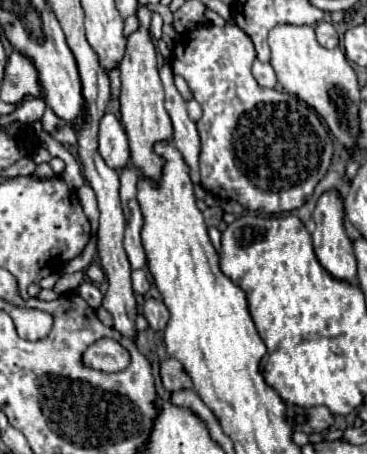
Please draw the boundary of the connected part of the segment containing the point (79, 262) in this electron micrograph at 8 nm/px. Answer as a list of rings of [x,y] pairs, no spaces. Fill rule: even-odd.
[[[91,235],[88,244],[83,252],[69,263],[64,264],[60,270],[62,273],[74,273],[84,271],[91,263],[93,256],[97,252],[97,235]]]

